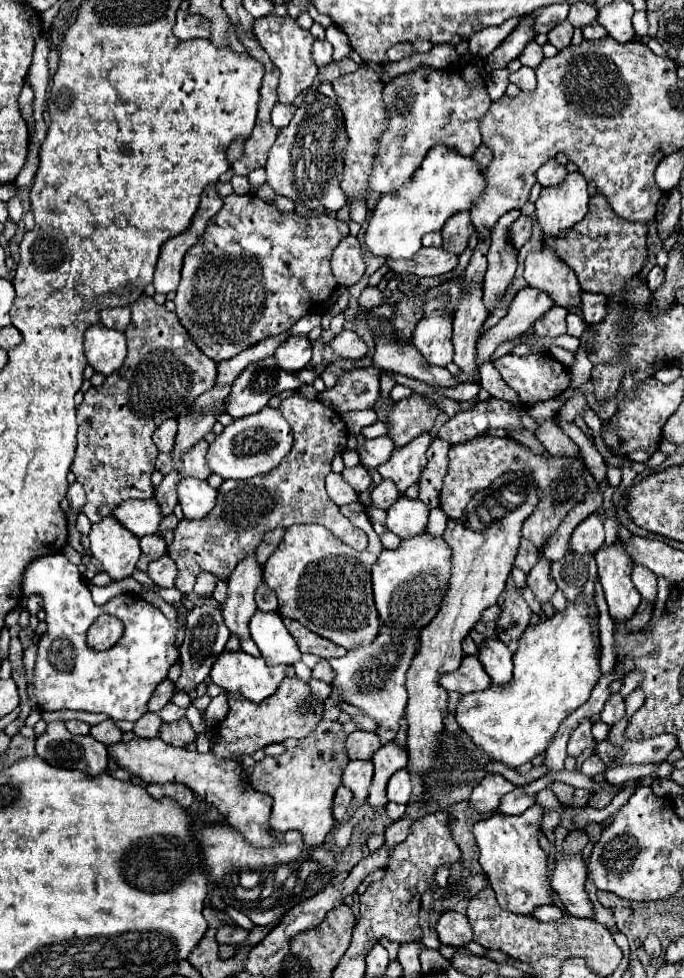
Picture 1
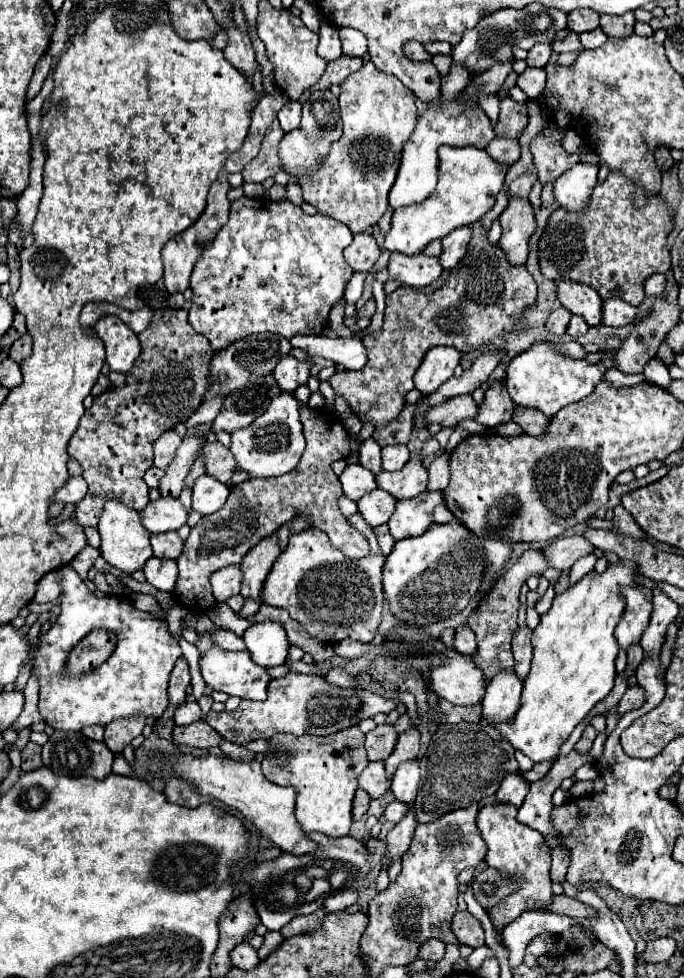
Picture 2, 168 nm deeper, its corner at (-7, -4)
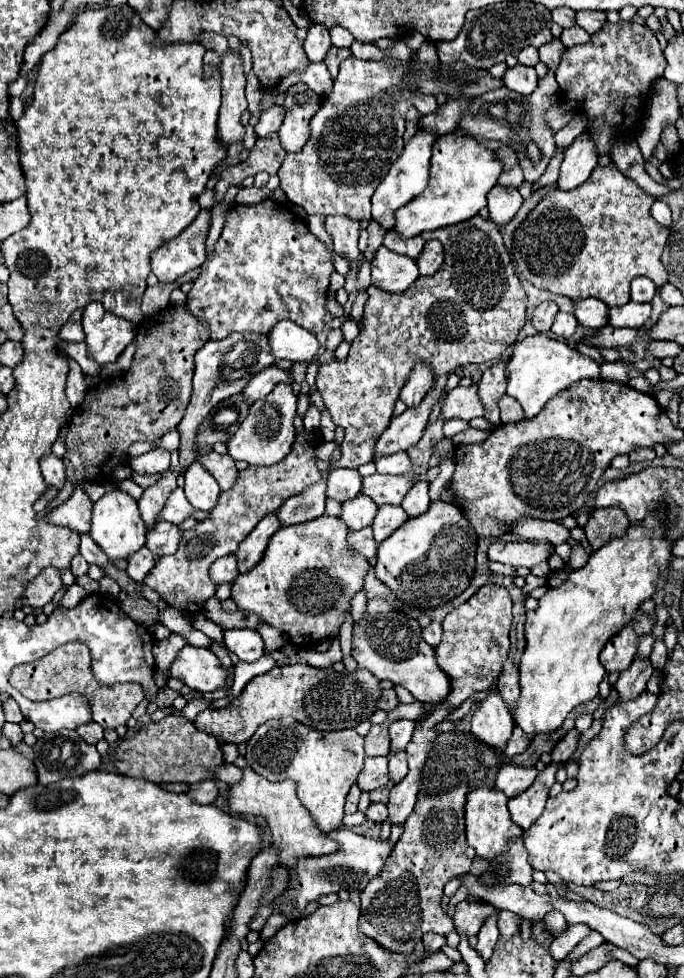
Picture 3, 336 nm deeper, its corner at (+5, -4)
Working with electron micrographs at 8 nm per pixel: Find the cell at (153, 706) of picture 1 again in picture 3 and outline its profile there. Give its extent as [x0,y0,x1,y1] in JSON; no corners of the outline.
[154,634,186,676]

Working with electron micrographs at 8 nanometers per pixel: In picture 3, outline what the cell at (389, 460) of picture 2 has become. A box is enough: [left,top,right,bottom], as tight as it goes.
[374,452,410,476]

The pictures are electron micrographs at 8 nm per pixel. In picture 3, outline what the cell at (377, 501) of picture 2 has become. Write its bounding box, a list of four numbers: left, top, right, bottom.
[340,494,378,530]

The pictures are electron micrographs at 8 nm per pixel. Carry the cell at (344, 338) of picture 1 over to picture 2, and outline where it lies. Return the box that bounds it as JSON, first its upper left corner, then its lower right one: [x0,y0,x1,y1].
[290,336,366,370]

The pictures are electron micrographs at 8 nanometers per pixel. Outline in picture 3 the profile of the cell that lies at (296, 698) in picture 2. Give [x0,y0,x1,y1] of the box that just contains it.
[194,664,380,744]

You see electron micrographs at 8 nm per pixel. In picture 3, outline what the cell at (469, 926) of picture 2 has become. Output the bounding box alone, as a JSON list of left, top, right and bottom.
[454,900,496,936]

